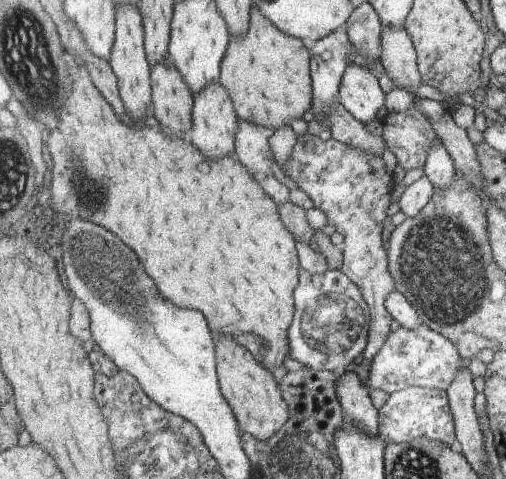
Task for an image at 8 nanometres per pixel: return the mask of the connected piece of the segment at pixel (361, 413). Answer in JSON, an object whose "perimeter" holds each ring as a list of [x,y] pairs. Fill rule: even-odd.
{"perimeter":[[[339,373],[336,388],[344,415],[348,421],[359,423],[359,427],[369,435],[378,435],[380,413],[369,397],[368,384],[360,379],[358,373]]]}

